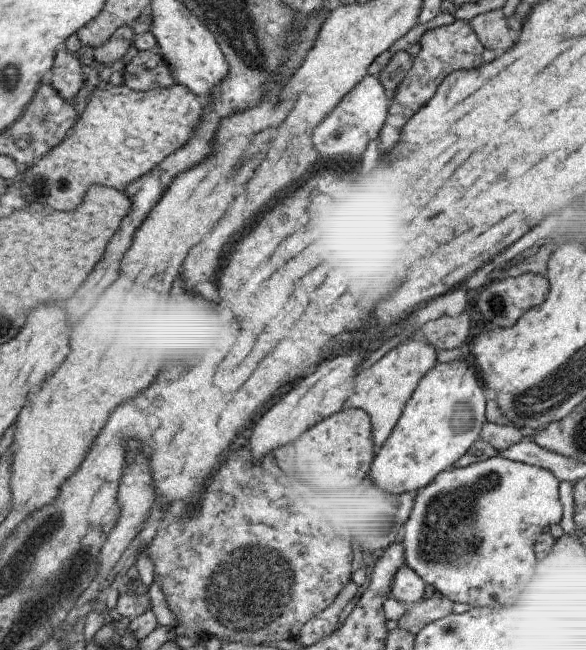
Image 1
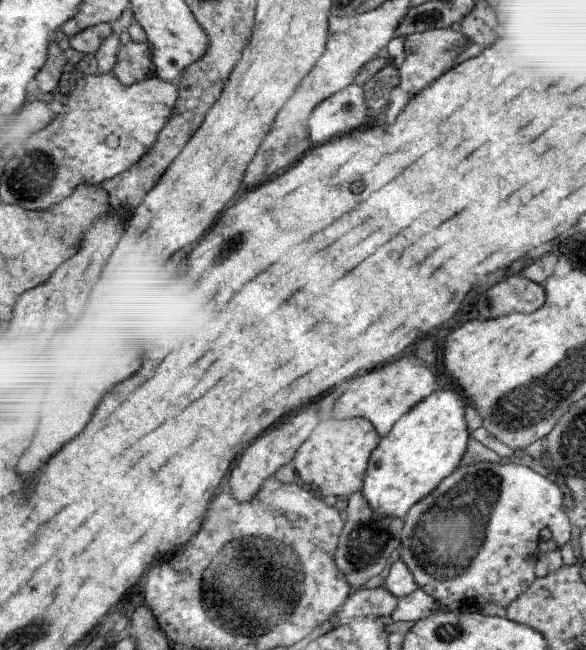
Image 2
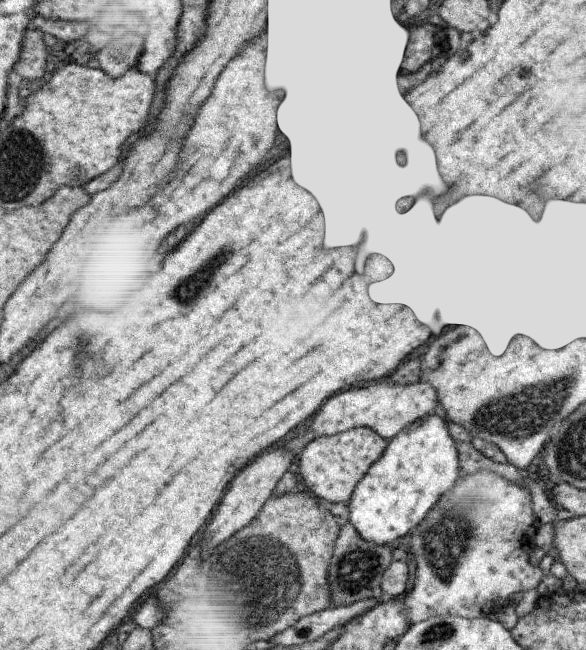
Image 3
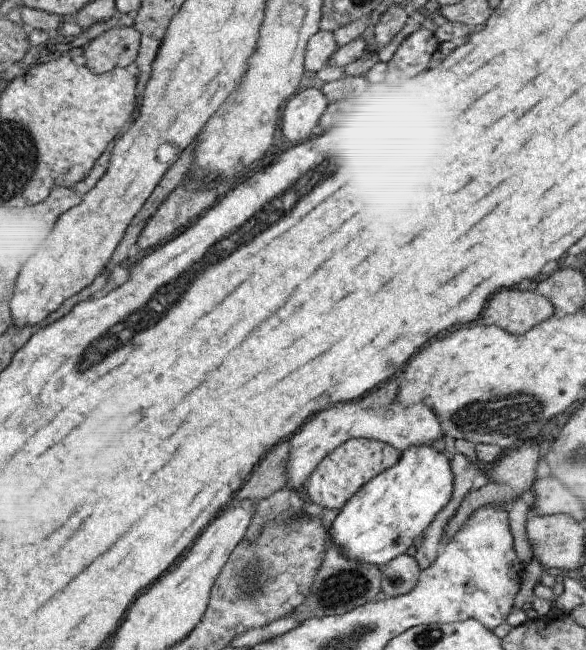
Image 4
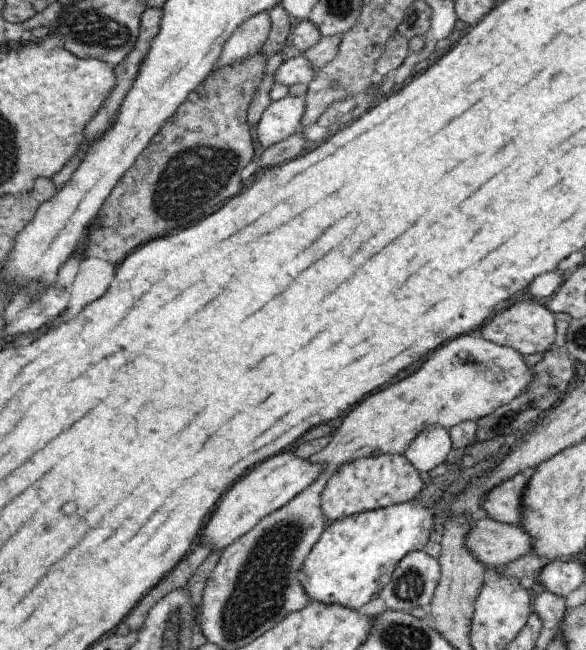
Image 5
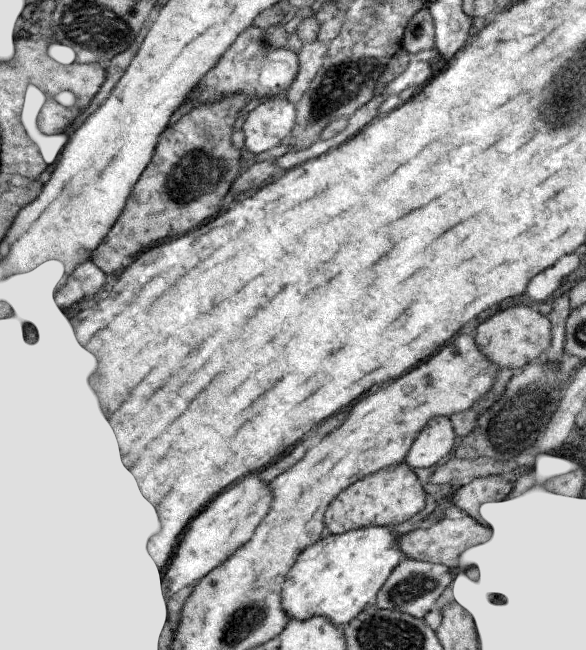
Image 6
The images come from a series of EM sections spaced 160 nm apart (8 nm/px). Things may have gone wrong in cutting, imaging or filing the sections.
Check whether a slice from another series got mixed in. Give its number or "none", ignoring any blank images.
none

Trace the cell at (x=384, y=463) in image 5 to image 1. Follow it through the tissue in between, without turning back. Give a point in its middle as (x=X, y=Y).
(x=336, y=454)

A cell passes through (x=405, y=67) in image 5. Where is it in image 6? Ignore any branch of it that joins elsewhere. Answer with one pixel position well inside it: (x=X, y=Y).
(x=452, y=26)

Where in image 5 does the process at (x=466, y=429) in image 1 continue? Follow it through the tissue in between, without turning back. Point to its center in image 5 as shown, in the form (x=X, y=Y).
(x=351, y=562)

